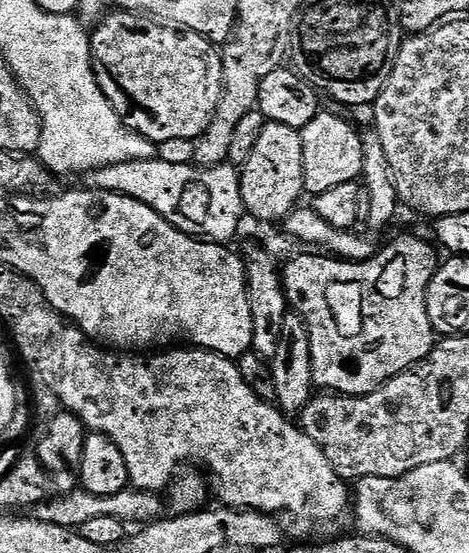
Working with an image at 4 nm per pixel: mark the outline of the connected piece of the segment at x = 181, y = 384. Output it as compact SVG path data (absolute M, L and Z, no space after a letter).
M67 328L63 332L63 359L59 373L59 401L62 409L68 414L75 414L81 418L88 431L109 436L109 440L113 440L113 444L117 444L117 448L121 448L121 456L125 456L125 464L129 464L129 476L134 489L148 492L166 491L172 485L173 475L176 473L174 470L178 468L179 462L200 462L201 465L207 466L206 473L211 477L210 489L213 491L214 497L216 494L223 501L220 503L224 507L236 510L259 510L262 514L272 516L288 514L289 517L299 521L299 526L303 530L311 530L314 526L331 526L334 522L341 521L346 514L348 517L353 506L353 494L348 483L337 476L337 472L333 468L333 464L329 464L325 452L316 442L309 440L309 436L304 430L296 423L294 426L291 423L294 421L278 406L266 402L255 394L253 388L242 378L238 365L232 359L222 358L219 354L212 354L209 350L198 348L175 349L179 348L171 348L166 352L151 352L146 356L139 352L116 352L92 342L78 328Z

